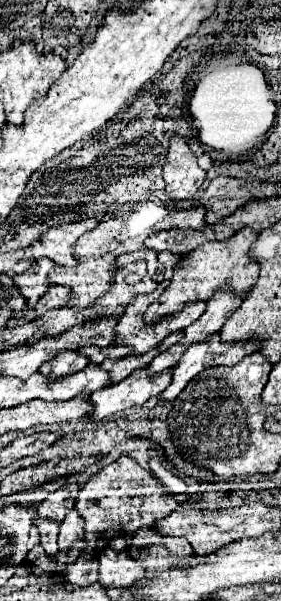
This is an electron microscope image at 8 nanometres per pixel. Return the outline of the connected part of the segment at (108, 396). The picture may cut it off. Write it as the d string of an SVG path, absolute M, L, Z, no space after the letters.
M142 367L132 375L128 375L124 381L92 393L90 399L94 403L94 411L90 419L100 421L128 407L144 405L150 397L160 395L168 385L170 385L170 371L148 375L148 367Z

